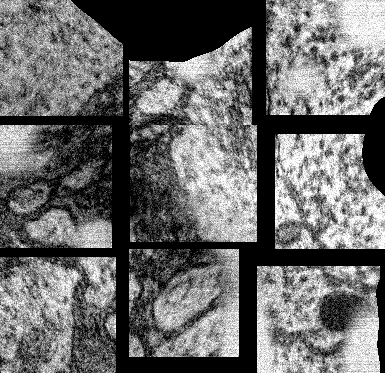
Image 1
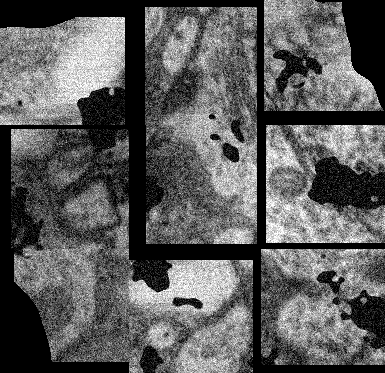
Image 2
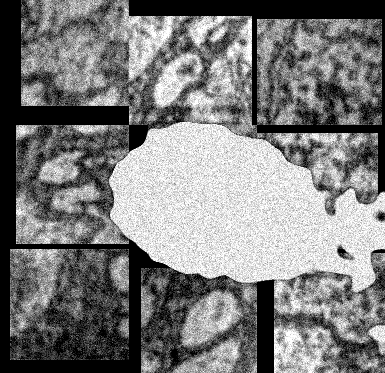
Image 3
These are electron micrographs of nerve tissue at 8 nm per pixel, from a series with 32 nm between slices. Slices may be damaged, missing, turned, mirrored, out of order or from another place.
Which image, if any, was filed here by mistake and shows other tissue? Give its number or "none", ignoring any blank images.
none

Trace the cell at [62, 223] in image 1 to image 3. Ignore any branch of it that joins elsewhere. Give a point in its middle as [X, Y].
[69, 200]

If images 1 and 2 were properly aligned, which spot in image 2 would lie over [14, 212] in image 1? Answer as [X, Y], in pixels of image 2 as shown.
[57, 180]

